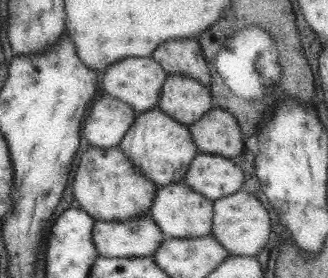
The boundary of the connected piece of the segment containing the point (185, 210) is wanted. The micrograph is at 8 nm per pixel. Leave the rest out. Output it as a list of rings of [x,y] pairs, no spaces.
[[[183,180],[157,187],[154,200],[148,211],[164,239],[198,238],[211,234],[213,201],[194,192]]]

